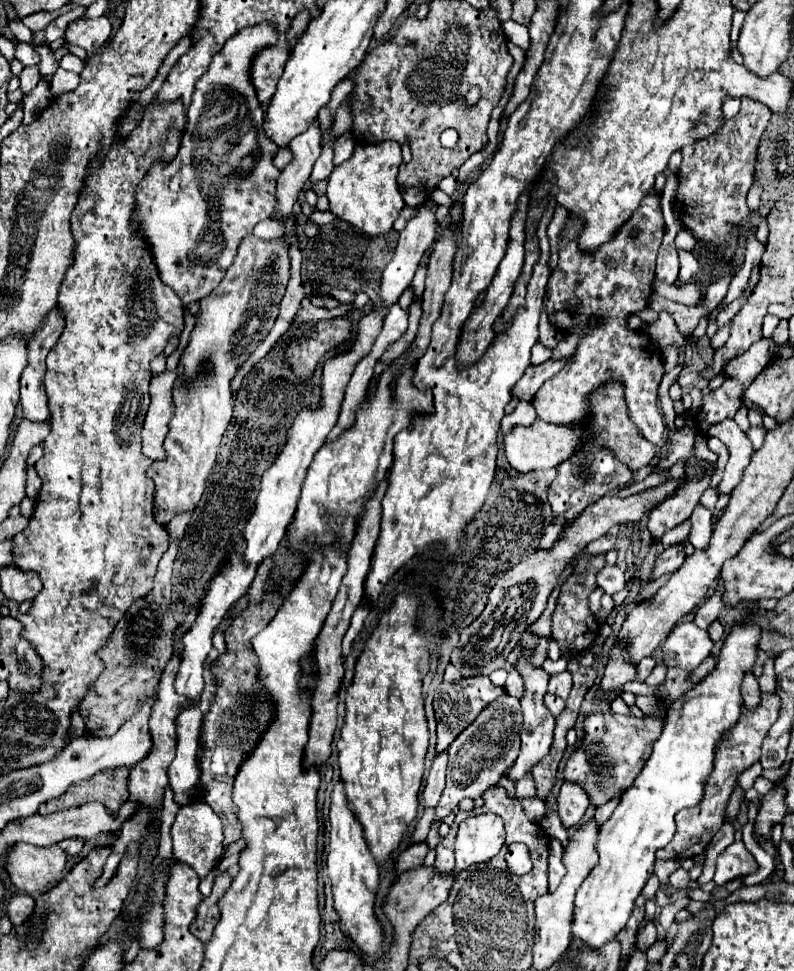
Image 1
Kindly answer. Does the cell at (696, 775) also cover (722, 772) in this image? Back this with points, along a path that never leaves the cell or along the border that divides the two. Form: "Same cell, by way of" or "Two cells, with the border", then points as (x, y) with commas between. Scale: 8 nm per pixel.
Two cells, with the border (679, 811), (696, 807), (703, 800), (704, 786), (707, 784), (708, 776), (711, 775), (715, 764), (715, 751), (720, 740), (723, 739), (724, 733)

